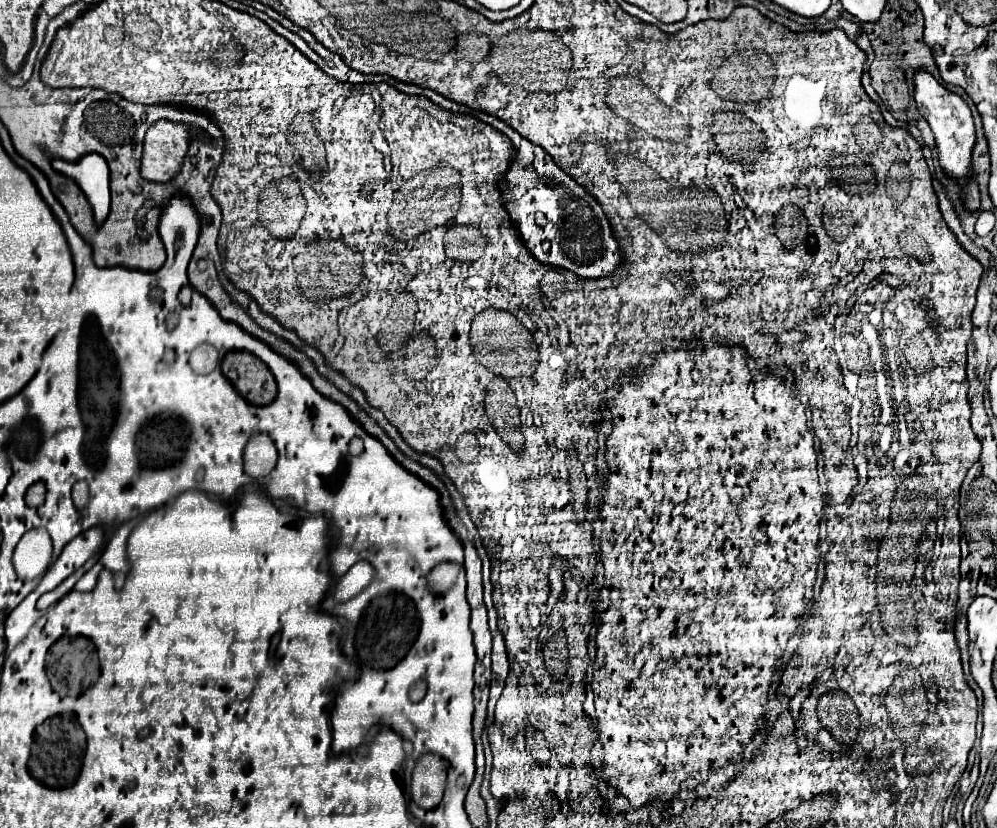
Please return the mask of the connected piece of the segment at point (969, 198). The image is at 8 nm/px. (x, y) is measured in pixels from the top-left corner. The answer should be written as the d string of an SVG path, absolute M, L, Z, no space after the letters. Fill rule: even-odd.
M915 71L915 103L923 119L929 123L933 135L935 135L935 145L939 153L939 165L943 173L955 181L957 187L961 187L961 201L963 209L969 213L979 211L979 185L977 177L973 173L971 165L971 155L975 147L975 125L971 117L969 105L953 91L945 89L939 81L933 79L927 71Z

